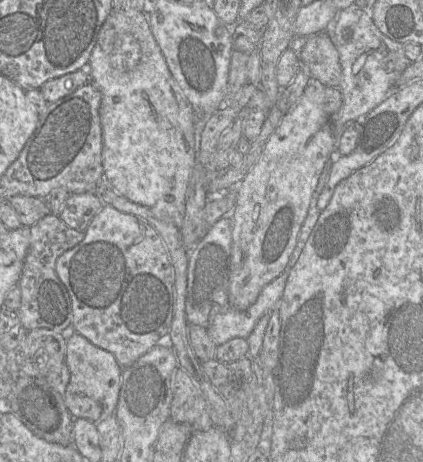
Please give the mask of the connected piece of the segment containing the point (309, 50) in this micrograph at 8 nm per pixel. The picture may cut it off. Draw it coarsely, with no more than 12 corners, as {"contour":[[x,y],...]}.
{"contour":[[326,32],[310,37],[301,67],[340,90],[339,53]]}

